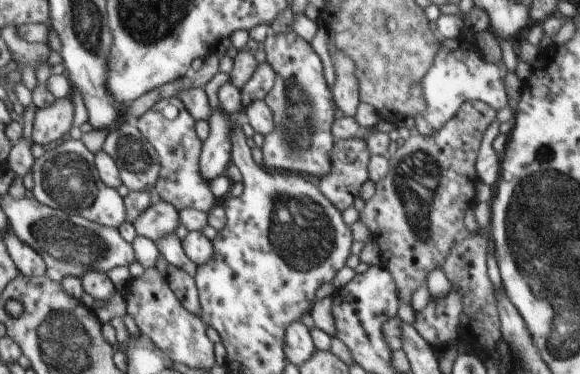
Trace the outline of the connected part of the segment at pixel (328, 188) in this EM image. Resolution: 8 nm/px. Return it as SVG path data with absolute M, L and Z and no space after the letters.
M363 139L335 140L331 149L331 171L316 181L320 191L339 211L353 206L363 183L369 179L370 152Z

